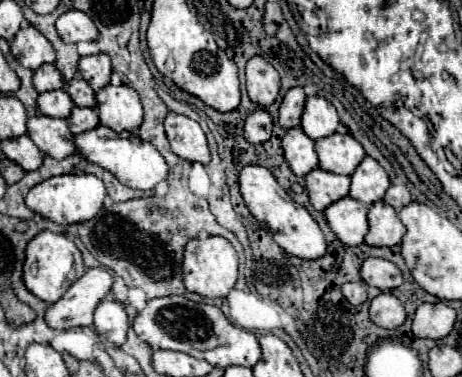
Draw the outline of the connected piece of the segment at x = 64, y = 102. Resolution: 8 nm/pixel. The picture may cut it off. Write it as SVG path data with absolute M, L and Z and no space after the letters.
M65 88L39 94L37 106L39 106L41 114L51 116L51 118L69 118L71 110L75 108L69 94L65 94Z

